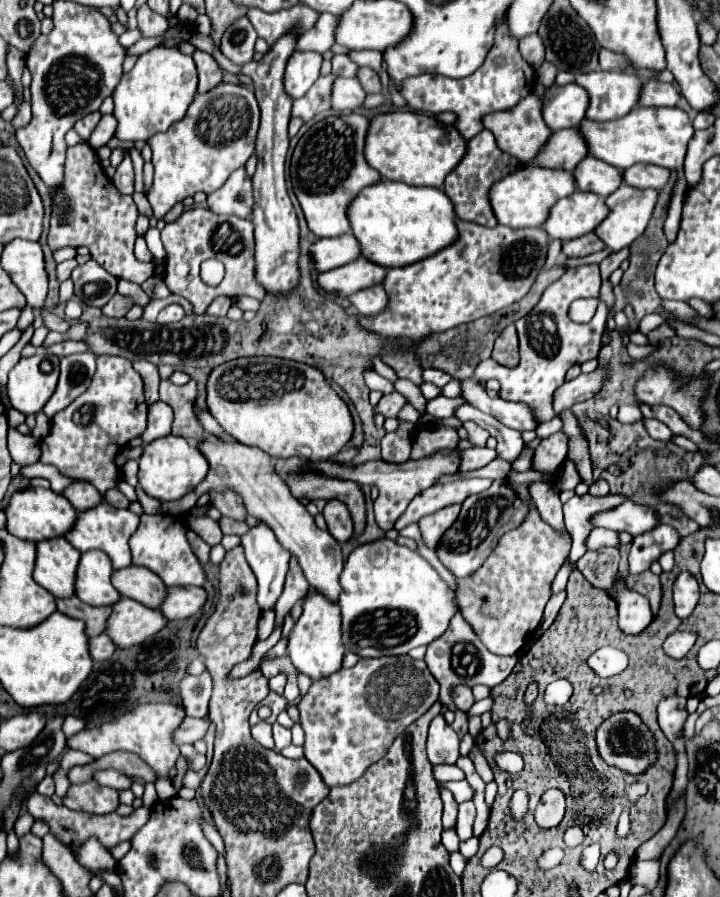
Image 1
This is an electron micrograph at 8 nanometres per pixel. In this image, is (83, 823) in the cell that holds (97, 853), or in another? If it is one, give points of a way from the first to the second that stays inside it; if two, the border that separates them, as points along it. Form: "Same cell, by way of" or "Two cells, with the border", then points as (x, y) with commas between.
Two cells, with the border (73, 850), (80, 848), (80, 845), (83, 845), (91, 838), (98, 838), (98, 841), (109, 850)

